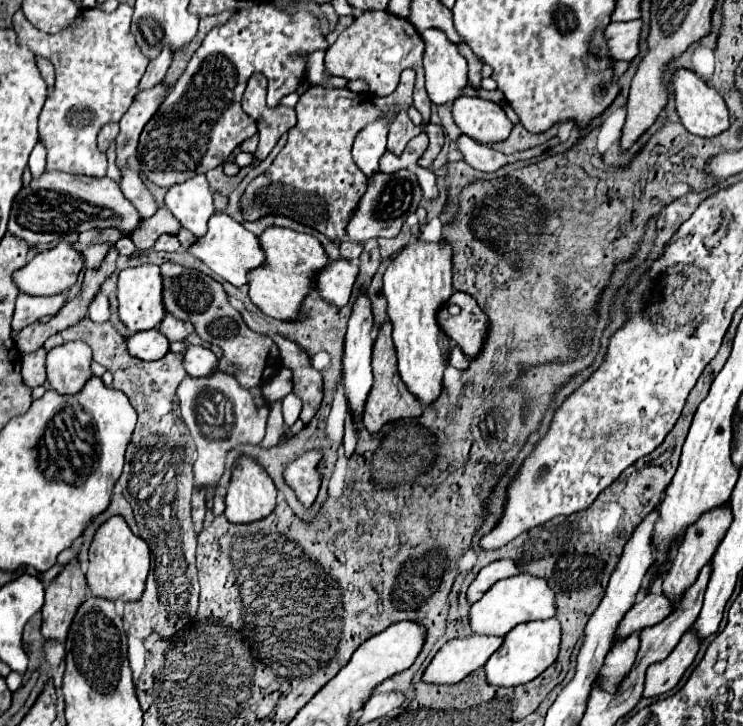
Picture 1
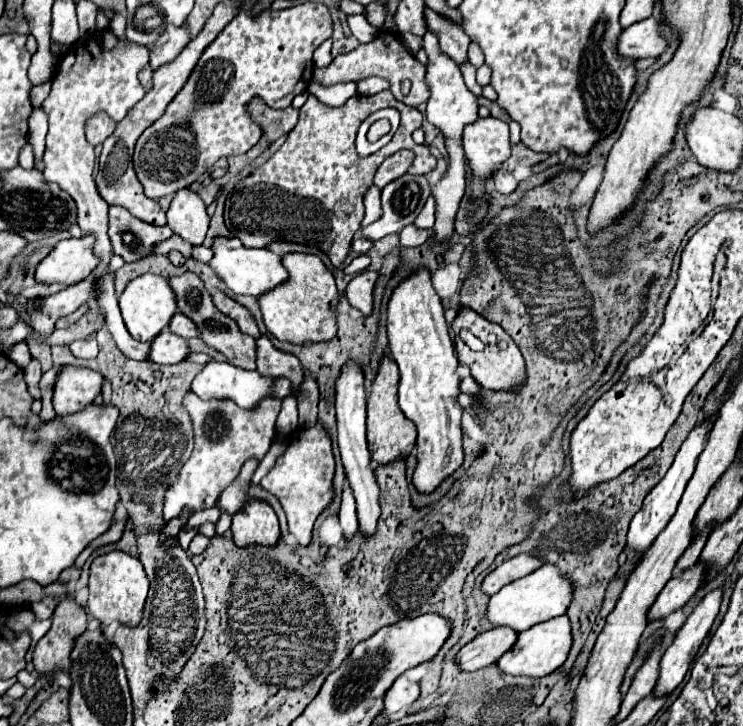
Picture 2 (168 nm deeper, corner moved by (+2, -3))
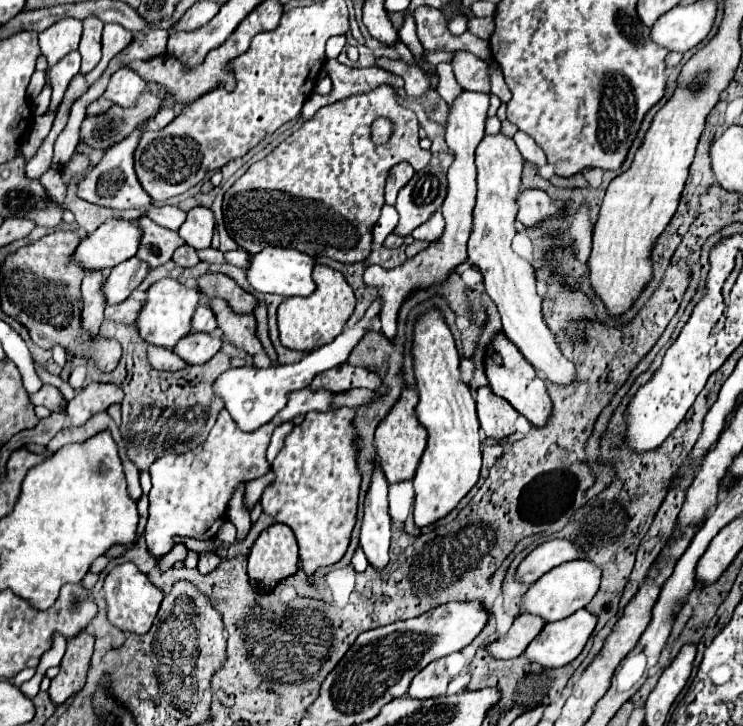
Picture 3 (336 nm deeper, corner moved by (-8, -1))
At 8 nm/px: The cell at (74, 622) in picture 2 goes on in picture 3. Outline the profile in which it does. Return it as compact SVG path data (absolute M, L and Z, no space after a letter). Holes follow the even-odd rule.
M86 632L68 640L68 648L60 664L60 674L52 680L48 690L50 700L56 706L64 704L70 696L78 694L84 688L92 652L94 652L94 638L88 636Z

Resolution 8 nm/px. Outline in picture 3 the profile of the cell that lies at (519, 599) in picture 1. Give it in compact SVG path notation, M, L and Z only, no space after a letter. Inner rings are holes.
M590 560L566 562L562 566L556 566L548 574L544 574L538 582L534 582L530 586L530 590L526 592L520 606L530 614L546 618L546 622L564 620L570 614L574 614L576 610L584 608L594 598L594 594L600 588L600 576L602 576L602 568L594 566L594 562L590 562Z

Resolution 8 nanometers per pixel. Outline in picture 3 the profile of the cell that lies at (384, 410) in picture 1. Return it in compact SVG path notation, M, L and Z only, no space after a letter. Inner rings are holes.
M404 388L396 406L388 412L388 416L376 428L374 446L376 446L378 462L382 466L382 472L388 480L388 484L412 480L416 466L418 466L418 462L426 450L426 428L418 422L418 416L414 414L414 404L418 404L416 392L410 388Z

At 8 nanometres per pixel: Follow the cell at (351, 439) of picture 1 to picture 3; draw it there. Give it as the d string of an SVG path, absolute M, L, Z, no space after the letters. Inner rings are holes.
M360 545L352 557L351 565L357 572L364 572L369 565L362 548L360 548Z

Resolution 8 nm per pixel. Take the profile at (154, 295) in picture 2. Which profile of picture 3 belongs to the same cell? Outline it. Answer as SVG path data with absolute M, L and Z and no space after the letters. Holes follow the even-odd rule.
M162 278L160 282L152 284L150 290L146 292L146 304L138 316L138 328L140 336L152 344L152 346L162 346L162 348L174 348L180 338L192 332L192 316L198 306L198 290L186 288L184 284L172 280L172 278Z

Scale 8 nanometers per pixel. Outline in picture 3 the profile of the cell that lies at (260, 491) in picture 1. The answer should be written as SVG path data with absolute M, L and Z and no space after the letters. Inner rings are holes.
M284 524L266 528L248 556L250 584L272 592L282 580L298 572L298 544L294 532Z

